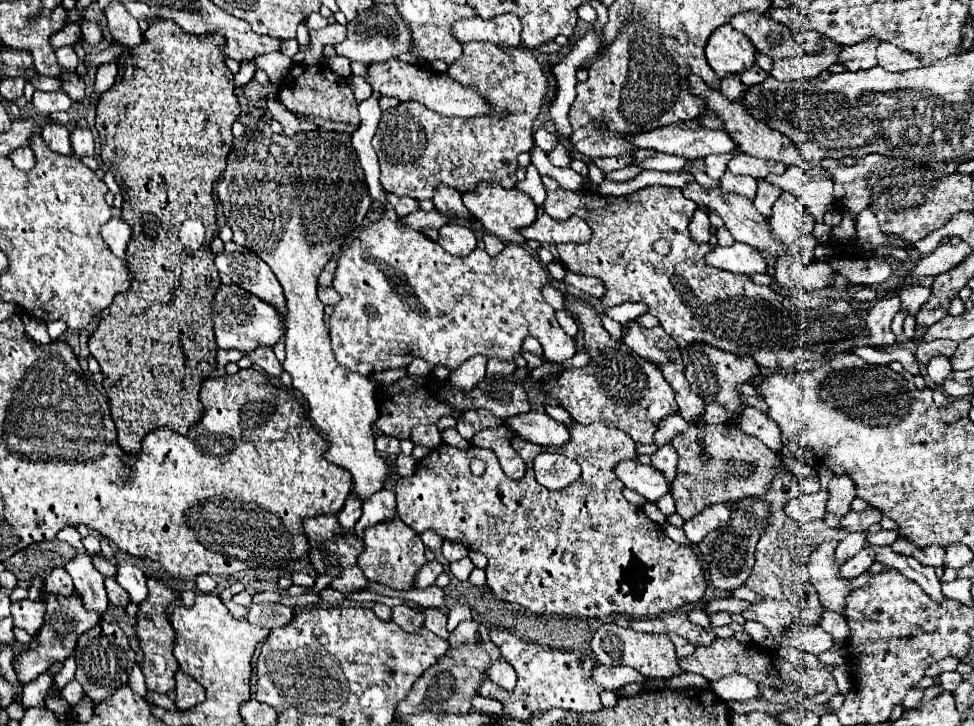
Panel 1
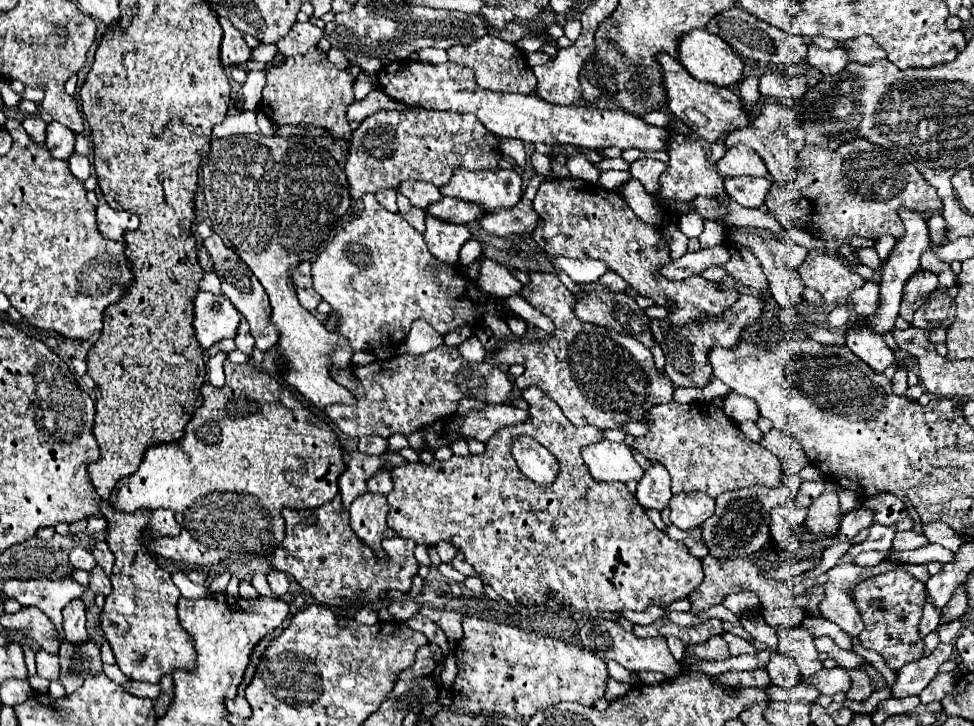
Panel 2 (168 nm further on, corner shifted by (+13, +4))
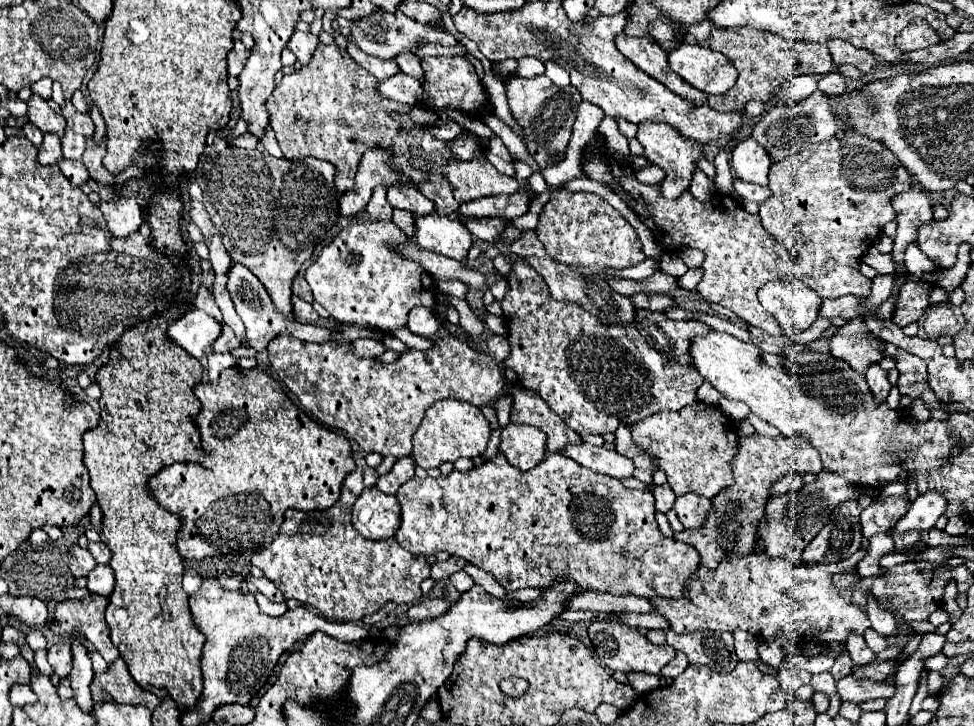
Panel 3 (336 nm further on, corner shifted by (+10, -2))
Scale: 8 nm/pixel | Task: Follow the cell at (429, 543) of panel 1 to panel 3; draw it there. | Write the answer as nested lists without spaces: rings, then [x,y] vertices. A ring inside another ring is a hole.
[[[343,488],[335,506],[315,512],[289,508],[277,538],[263,550],[255,552],[251,564],[261,568],[283,596],[295,598],[325,618],[335,622],[355,622],[375,614],[387,602],[413,604],[419,602],[421,582],[429,578],[431,564],[425,556],[403,550],[395,538],[369,540],[351,524],[351,508],[357,496]]]

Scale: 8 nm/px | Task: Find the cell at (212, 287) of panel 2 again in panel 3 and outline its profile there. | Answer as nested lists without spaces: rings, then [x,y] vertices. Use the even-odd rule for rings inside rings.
[[[201,286],[201,288],[199,288],[199,292],[197,292],[195,308],[199,308],[199,310],[207,312],[209,316],[215,316],[215,320],[217,320],[217,322],[221,322],[221,310],[219,310],[219,306],[215,304],[213,294],[211,294],[207,288],[203,288],[203,286]]]

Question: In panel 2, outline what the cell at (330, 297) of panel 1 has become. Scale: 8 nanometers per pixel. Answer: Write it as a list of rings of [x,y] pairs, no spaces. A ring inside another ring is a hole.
[[[298,288],[298,290],[296,290],[296,294],[298,294],[300,304],[302,304],[304,308],[308,308],[310,312],[314,312],[314,310],[316,310],[316,306],[322,302],[322,296],[320,296],[314,288],[308,288],[308,290]]]

